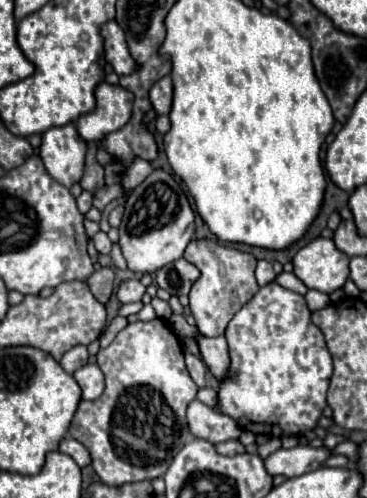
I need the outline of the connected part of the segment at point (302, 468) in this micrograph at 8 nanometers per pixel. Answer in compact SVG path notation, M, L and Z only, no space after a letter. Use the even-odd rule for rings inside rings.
M297 445L293 449L277 449L265 459L265 469L269 475L285 475L297 477L319 469L325 459L331 457L331 449L327 447L303 447Z

